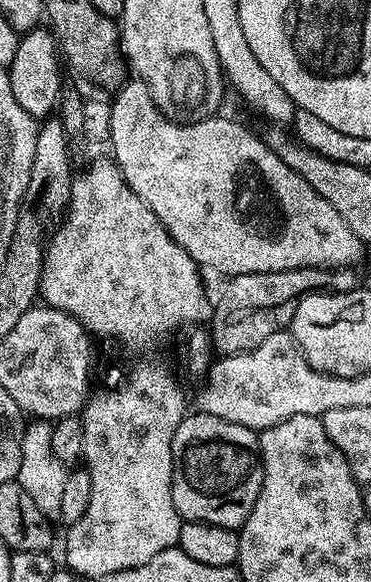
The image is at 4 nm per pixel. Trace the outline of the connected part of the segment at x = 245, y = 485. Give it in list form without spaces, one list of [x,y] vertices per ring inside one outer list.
[[[192,411],[178,427],[172,444],[172,498],[184,521],[201,521],[240,530],[260,494],[264,464],[260,462],[260,439],[255,429],[218,419],[209,413]]]

